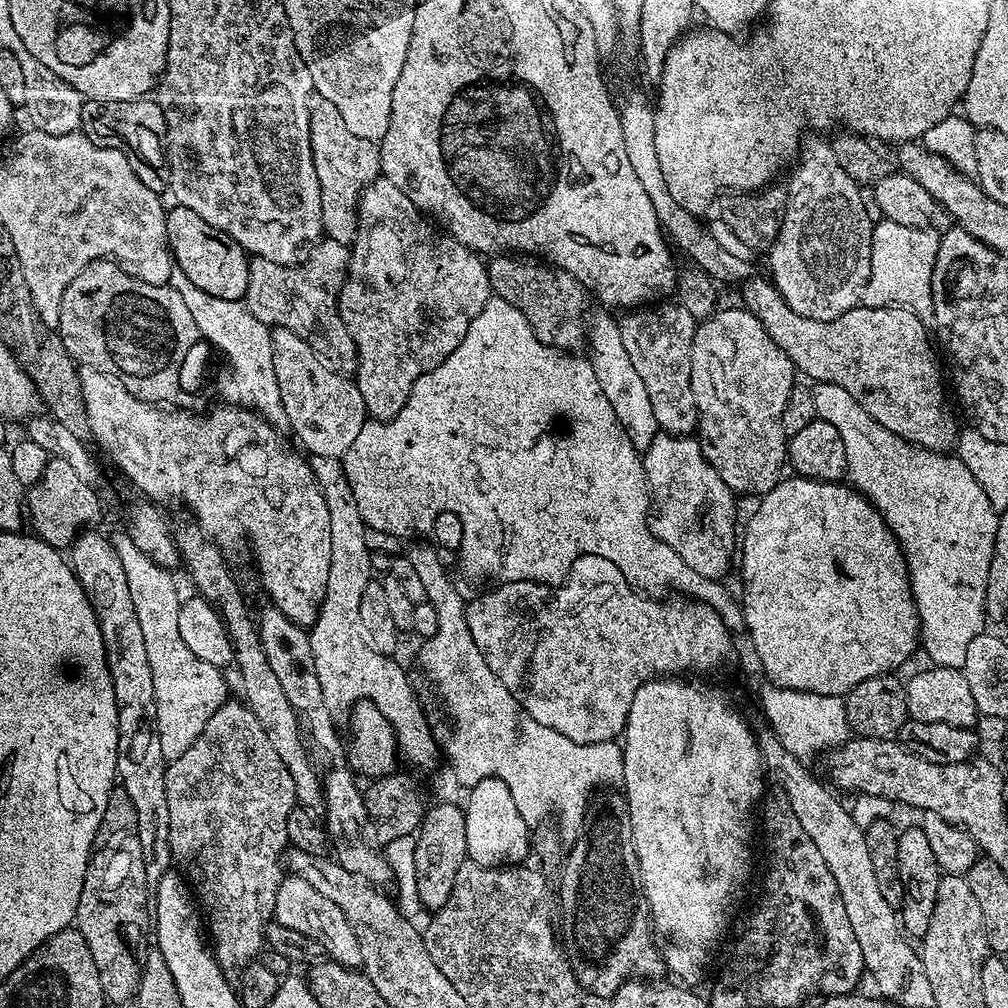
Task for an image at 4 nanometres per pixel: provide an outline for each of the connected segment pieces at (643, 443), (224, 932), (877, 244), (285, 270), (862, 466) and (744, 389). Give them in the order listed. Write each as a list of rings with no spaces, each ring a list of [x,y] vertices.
[[[604,312],[598,313],[593,320],[591,317],[586,324],[586,344],[589,349],[592,347],[590,359],[594,374],[598,374],[598,383],[602,385],[602,391],[606,393],[610,406],[614,406],[614,414],[618,414],[618,422],[622,422],[630,442],[634,442],[639,452],[644,453],[658,435],[654,410],[650,406],[650,394],[646,391],[638,370],[634,370],[630,354],[626,354],[626,345],[622,342],[622,330],[617,317]]]
[[[235,698],[229,699],[210,718],[210,722],[204,724],[202,734],[198,734],[198,738],[194,738],[190,750],[186,750],[186,754],[182,754],[182,758],[168,764],[164,779],[166,782],[166,803],[170,805],[170,850],[175,867],[186,877],[187,883],[196,897],[199,911],[206,921],[206,932],[210,937],[211,950],[216,956],[222,974],[233,982],[239,981],[246,966],[253,963],[265,947],[266,929],[273,919],[275,899],[278,896],[280,883],[286,877],[285,869],[282,867],[282,857],[289,847],[286,820],[290,810],[297,805],[294,794],[294,778],[290,778],[290,770],[286,770],[282,758],[278,758],[278,750],[274,750],[274,746],[270,746],[270,738],[266,738],[266,730],[262,730],[262,726],[258,726],[258,718],[254,718],[248,705],[239,699],[236,700]]]
[[[881,219],[873,225],[871,236],[871,276],[864,288],[863,303],[867,307],[909,308],[921,318],[931,315],[933,306],[932,278],[934,259],[940,245],[933,229],[901,226]]]
[[[321,238],[311,245],[308,257],[301,262],[279,264],[261,256],[252,256],[248,262],[248,289],[244,295],[249,310],[258,322],[273,329],[285,328],[303,334],[308,345],[325,364],[345,373],[356,366],[356,347],[346,322],[342,322],[338,301],[348,278],[349,245]]]
[[[826,384],[824,396],[814,402],[816,415],[838,430],[842,446],[846,446],[846,476],[851,487],[882,514],[904,552],[920,619],[922,652],[924,648],[933,665],[963,669],[966,649],[986,624],[984,599],[1000,521],[997,508],[959,455],[928,452],[890,434],[842,386]]]
[[[743,306],[723,308],[697,323],[690,350],[690,386],[696,403],[698,439],[704,457],[732,492],[759,498],[780,483],[780,471],[786,468],[788,440],[783,432],[782,412],[792,388],[798,384],[798,373],[753,312]]]

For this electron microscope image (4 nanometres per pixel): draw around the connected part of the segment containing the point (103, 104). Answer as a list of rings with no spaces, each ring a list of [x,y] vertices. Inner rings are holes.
[[[88,98],[82,106],[82,122],[84,135],[98,146],[106,146],[126,154],[130,166],[134,166],[134,174],[150,186],[157,194],[169,191],[170,170],[166,163],[166,145],[164,128],[166,118],[162,114],[162,106],[152,98]]]

